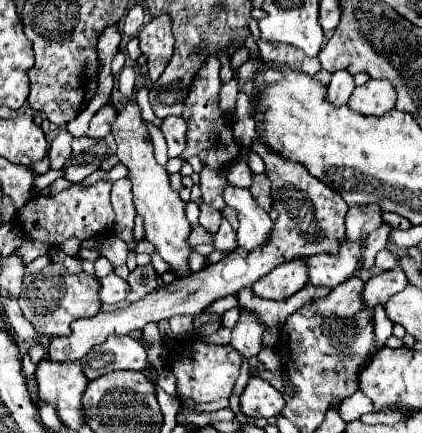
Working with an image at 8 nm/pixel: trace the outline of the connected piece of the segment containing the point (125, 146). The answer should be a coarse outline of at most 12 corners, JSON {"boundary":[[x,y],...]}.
{"boundary":[[136,101],[118,107],[116,157],[128,167],[146,239],[188,275],[184,201],[154,159]]}

